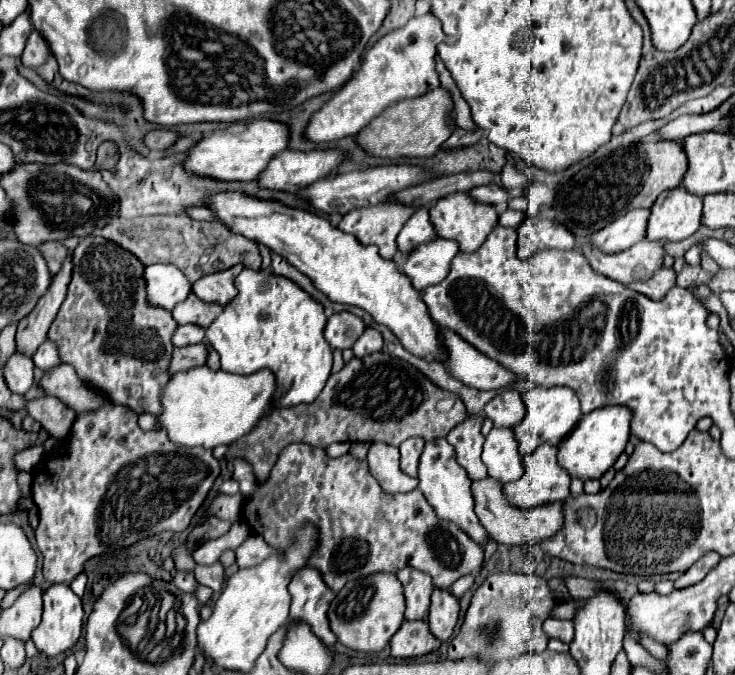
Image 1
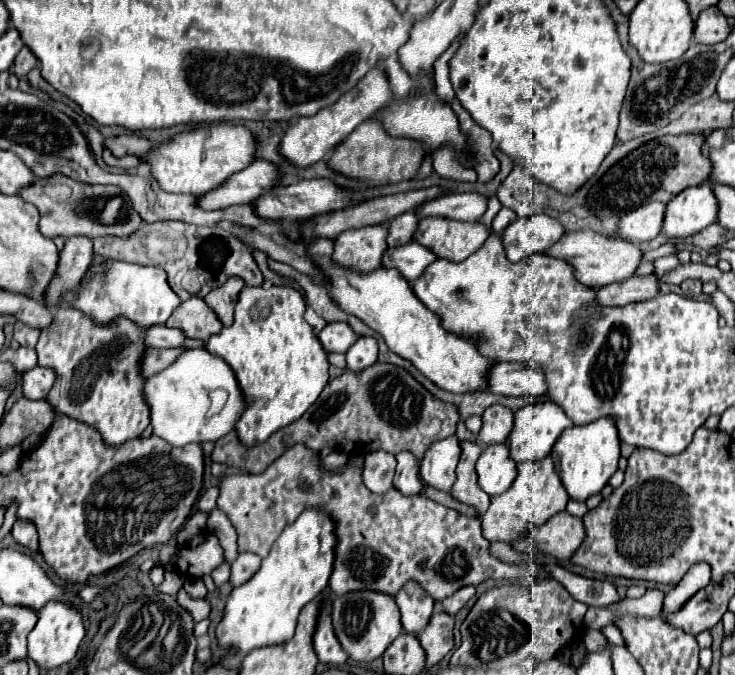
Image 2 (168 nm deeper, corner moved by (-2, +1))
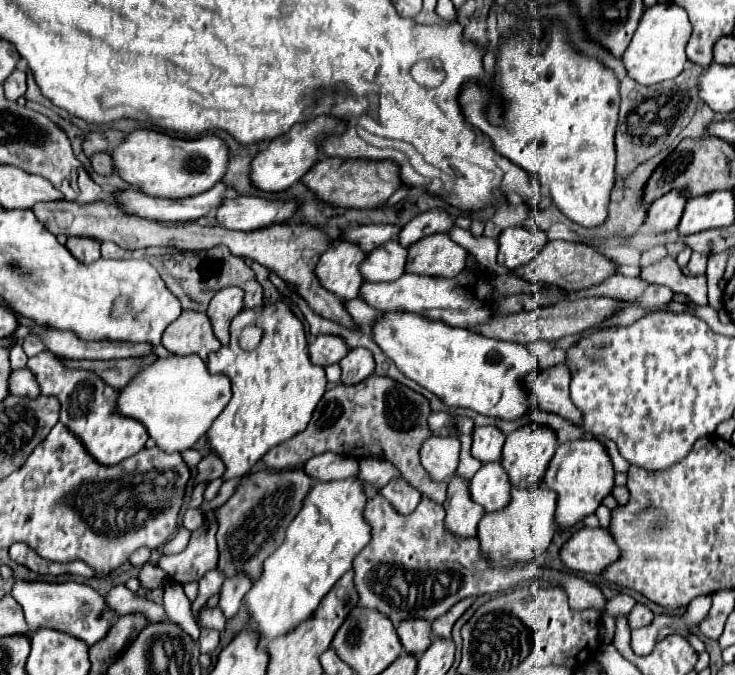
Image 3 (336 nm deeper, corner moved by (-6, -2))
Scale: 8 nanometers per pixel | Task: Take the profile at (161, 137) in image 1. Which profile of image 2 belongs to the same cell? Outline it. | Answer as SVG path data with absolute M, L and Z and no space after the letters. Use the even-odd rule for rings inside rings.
M118 135L112 139L104 141L104 147L112 151L114 157L124 157L124 155L144 155L154 147L152 141L136 137L136 135Z

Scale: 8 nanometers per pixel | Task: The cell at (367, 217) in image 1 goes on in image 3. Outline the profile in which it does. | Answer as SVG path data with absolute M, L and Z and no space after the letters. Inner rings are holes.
M336 242L316 266L320 284L342 300L356 298L364 284L360 264L368 254L356 242Z

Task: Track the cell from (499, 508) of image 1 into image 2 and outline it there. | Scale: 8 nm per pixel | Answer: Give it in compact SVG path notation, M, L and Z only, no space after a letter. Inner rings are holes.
M566 511L554 515L548 523L532 529L532 539L538 549L560 561L570 561L574 551L578 551L578 547L584 543L584 535L586 529L582 519L572 517Z

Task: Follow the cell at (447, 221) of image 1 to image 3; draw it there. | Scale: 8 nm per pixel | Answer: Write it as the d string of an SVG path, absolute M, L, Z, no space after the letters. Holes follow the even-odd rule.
M440 232L426 236L408 248L406 272L452 278L466 268L466 260L468 252L458 246L450 234Z

